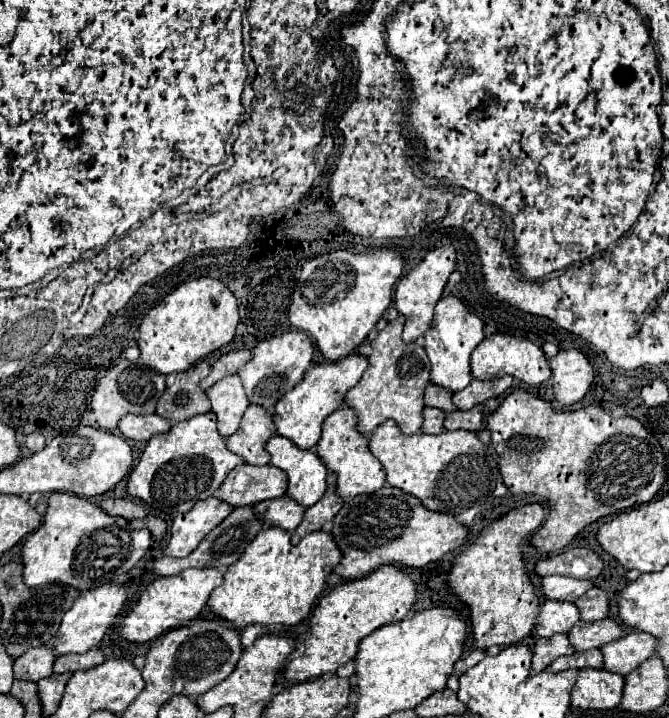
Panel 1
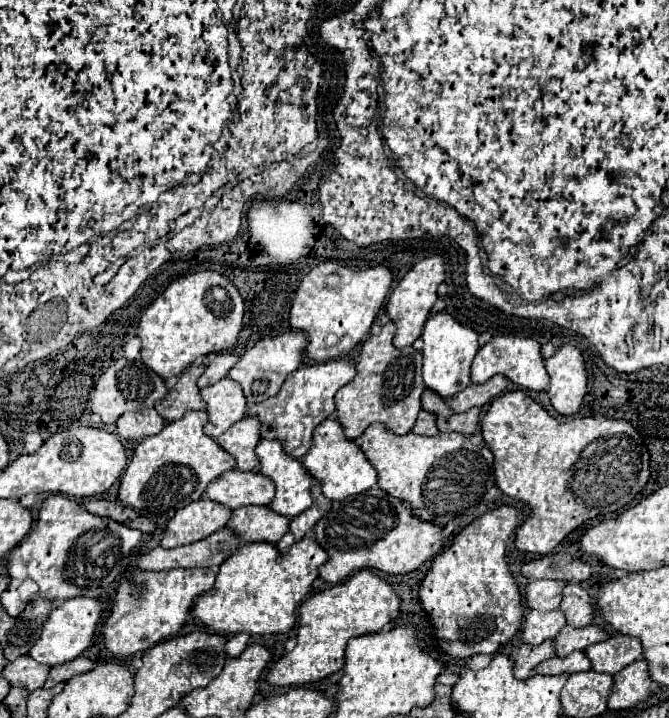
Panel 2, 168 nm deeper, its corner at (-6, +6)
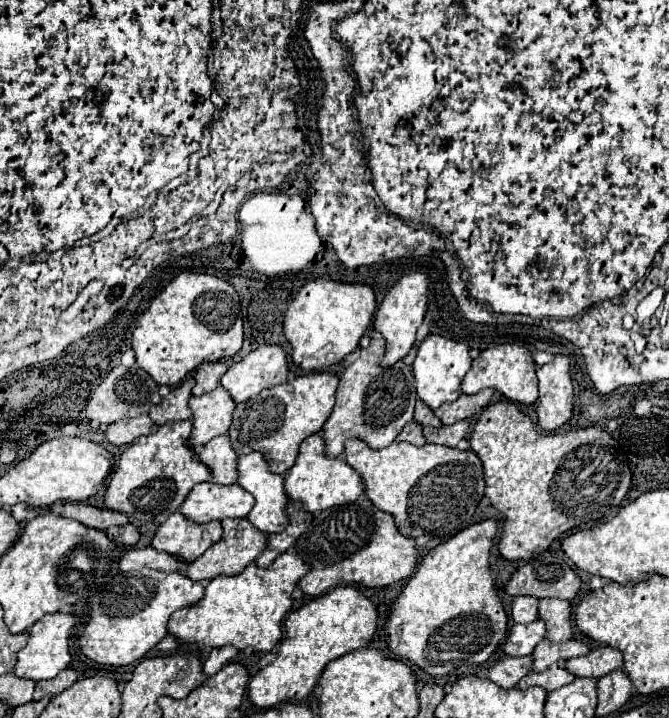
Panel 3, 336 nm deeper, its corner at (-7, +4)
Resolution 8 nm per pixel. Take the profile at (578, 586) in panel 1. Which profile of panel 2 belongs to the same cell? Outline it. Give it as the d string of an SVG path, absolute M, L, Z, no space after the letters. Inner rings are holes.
M534 580L526 588L526 602L534 610L556 610L562 602L562 590L568 582L560 580Z

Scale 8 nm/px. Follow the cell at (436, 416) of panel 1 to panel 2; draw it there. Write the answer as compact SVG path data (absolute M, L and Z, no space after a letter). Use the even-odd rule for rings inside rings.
M420 410L412 432L414 434L424 434L424 436L436 436L440 432L438 426L436 426L436 416L430 414L428 410Z

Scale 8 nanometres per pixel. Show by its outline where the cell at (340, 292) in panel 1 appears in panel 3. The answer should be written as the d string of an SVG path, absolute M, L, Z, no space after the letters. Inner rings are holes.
M325 278L305 284L297 292L295 304L289 304L283 320L283 334L291 344L291 362L305 372L327 370L359 346L359 338L371 324L371 318L373 290L369 286L343 284Z

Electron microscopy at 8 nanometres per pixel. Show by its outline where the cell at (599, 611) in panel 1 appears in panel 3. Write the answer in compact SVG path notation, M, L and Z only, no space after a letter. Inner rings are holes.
M539 600L539 620L547 626L547 640L567 642L571 638L571 604L567 600Z

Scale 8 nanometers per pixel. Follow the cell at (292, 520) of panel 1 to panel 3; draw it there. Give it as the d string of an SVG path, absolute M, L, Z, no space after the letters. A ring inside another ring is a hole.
M239 518L239 520L223 520L221 526L223 526L223 540L219 544L215 544L215 548L209 548L199 560L187 564L187 568L183 570L183 574L189 580L203 582L203 580L213 580L219 574L237 576L267 546L267 536L263 536L263 532L255 532L255 528L251 528L251 524L247 524L245 518Z

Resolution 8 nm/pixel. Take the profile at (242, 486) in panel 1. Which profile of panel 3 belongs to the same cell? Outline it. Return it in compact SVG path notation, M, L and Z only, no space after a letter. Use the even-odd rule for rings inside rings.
M203 482L187 494L179 512L195 524L207 524L211 520L221 522L225 518L245 518L253 502L251 494L243 492L237 484L219 488L217 484Z

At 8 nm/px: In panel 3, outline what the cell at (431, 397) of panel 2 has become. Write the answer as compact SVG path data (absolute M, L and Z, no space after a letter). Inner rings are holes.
M417 400L413 420L415 420L417 424L421 424L421 426L433 426L433 428L439 428L439 426L441 426L441 420L439 420L439 418L435 418L433 410L431 410L431 408L427 408L421 400Z

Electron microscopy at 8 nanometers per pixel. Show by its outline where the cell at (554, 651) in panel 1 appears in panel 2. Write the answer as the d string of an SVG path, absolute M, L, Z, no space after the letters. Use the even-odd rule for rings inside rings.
M546 640L542 644L538 644L538 646L522 644L518 648L516 656L514 656L514 660L516 660L516 678L522 678L524 680L524 678L532 676L532 670L540 662L544 662L544 660L548 660L552 656L556 656L556 648L554 648L554 642L552 640Z

